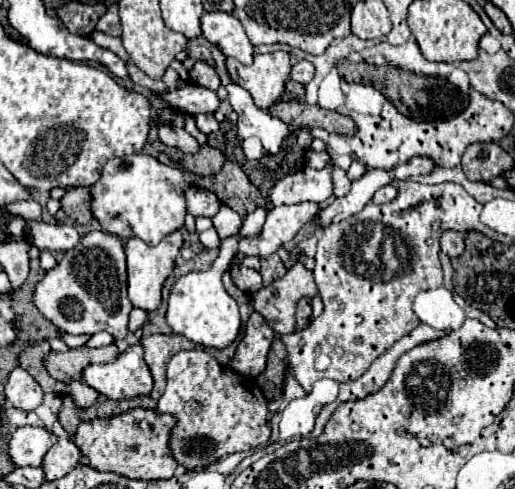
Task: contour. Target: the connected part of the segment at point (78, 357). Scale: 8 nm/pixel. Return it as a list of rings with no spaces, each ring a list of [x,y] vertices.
[[[110,344],[106,348],[92,348],[92,350],[82,346],[82,348],[70,348],[68,352],[50,352],[44,364],[52,378],[68,384],[72,380],[82,380],[82,370],[88,364],[114,362],[116,356],[118,356],[116,344]]]

